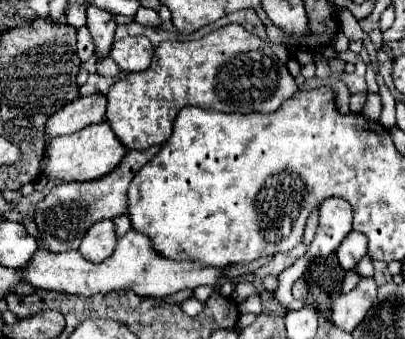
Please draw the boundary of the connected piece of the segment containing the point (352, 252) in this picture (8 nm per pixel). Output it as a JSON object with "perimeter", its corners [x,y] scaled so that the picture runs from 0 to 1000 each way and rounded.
{"perimeter":[[[864,684],[864,696],[854,696],[849,720],[840,720],[830,755],[849,796],[874,796],[904,743],[909,743],[904,696],[889,684]]]}

